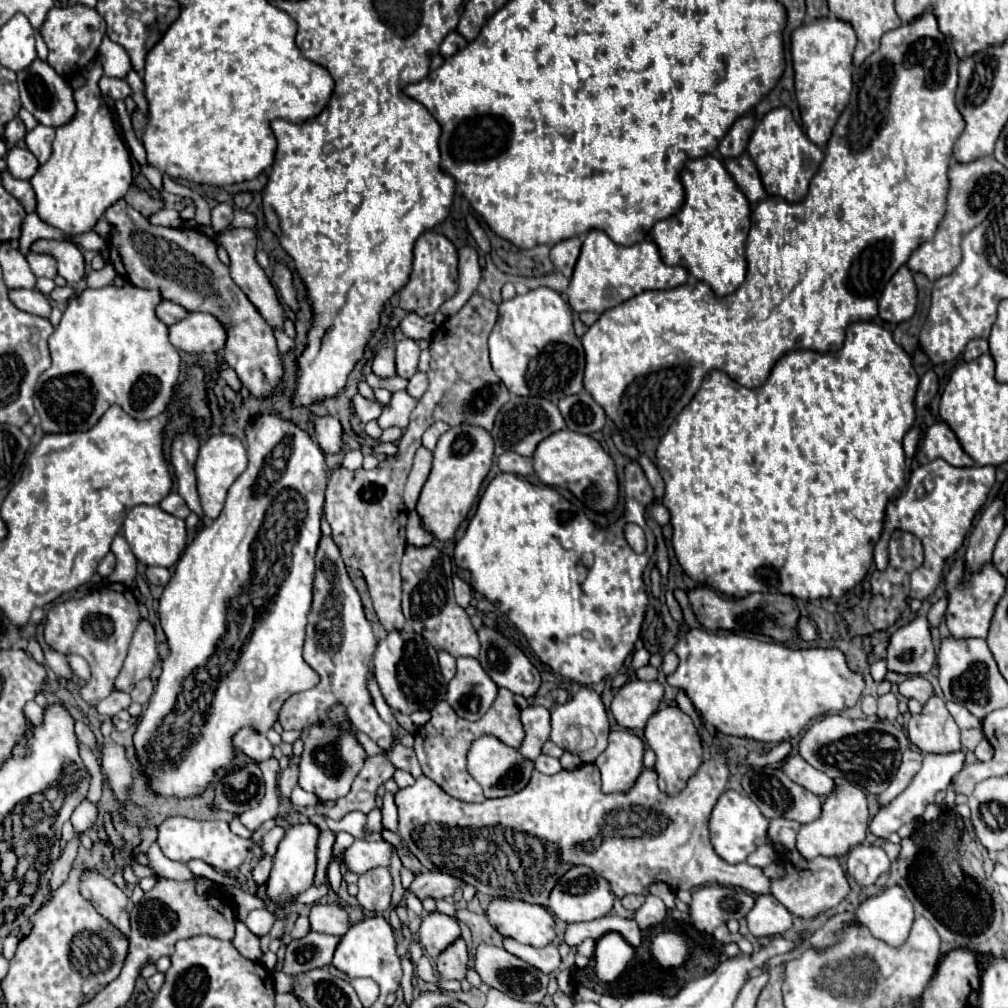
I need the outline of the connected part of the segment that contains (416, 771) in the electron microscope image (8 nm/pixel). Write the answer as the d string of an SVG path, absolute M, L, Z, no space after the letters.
M395 739L395 747L393 751L389 753L389 759L391 763L397 767L397 769L403 769L403 771L409 771L411 775L421 775L421 767L417 763L417 757L415 757L415 751L411 747L403 747L399 743L399 739Z

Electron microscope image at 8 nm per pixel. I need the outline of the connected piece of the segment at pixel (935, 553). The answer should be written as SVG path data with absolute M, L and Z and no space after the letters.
M943 459L931 461L925 467L917 467L911 473L909 485L905 493L891 501L887 507L883 531L879 541L875 544L874 565L877 570L885 571L889 563L888 542L896 529L909 531L915 537L921 539L925 561L923 567L911 573L911 599L927 599L937 585L941 583L943 567L947 559L963 545L967 531L971 529L975 513L981 509L981 505L987 501L987 495L991 491L996 479L995 467L953 467L945 463Z

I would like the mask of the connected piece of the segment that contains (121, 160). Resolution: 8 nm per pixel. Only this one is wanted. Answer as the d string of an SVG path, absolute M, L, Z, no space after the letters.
M97 59L83 69L83 77L85 85L73 93L77 105L75 117L57 129L49 161L31 179L37 195L37 215L71 235L91 231L105 209L121 199L133 181L129 147L123 141L113 111L103 103L99 89L103 67Z

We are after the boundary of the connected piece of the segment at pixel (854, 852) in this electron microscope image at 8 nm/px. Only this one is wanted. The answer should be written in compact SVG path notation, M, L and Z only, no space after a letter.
M857 845L847 855L847 869L857 885L867 887L891 869L891 861L877 845Z

